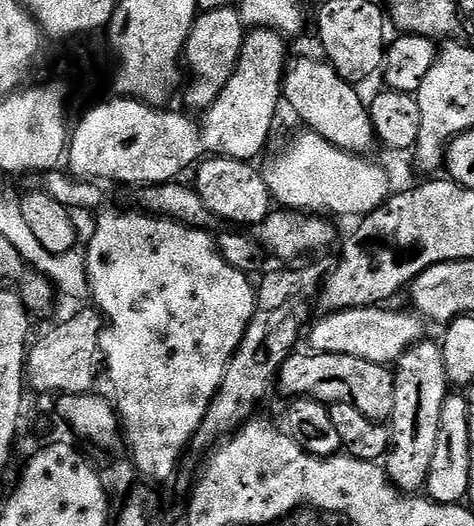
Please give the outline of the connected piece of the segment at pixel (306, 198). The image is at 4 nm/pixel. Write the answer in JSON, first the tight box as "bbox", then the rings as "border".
{"bbox":[265,131,392,218],"border":[[[300,131],[300,136],[265,168],[272,201],[280,209],[308,214],[330,214],[362,218],[377,210],[392,195],[391,180],[379,164],[366,155],[346,152],[325,142],[316,132]]]}

